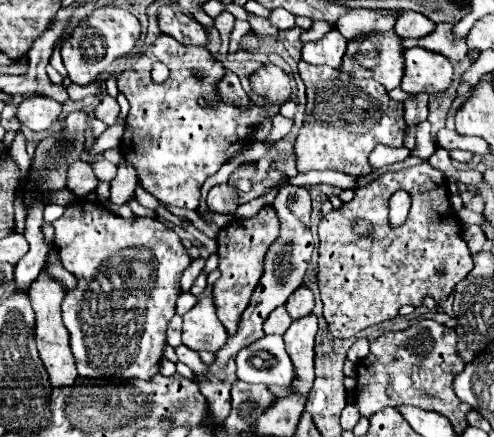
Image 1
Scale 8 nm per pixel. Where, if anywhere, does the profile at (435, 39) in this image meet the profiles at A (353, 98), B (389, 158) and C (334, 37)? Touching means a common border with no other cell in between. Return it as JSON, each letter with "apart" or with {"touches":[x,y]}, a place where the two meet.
{"A":"apart","B":"apart","C":"apart"}

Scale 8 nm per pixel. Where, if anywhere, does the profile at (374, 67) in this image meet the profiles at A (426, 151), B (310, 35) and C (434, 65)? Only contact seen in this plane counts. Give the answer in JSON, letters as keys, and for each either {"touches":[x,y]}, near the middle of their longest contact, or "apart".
{"A":"apart","B":"apart","C":{"touches":[404,67]}}

